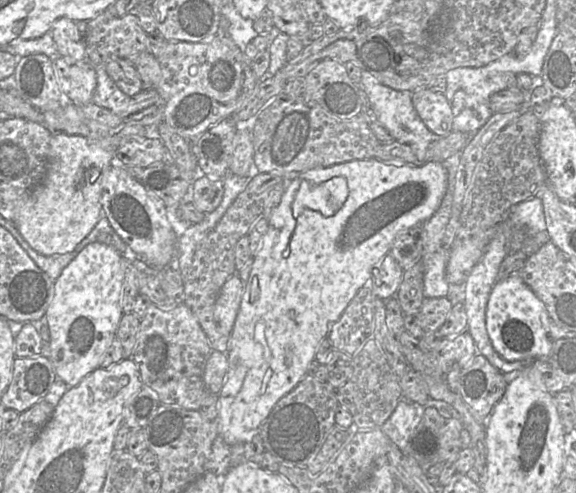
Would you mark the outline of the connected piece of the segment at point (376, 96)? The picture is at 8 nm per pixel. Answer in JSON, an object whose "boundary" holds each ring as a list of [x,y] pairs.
{"boundary":[[[367,71],[361,72],[361,85],[368,95],[378,122],[395,141],[409,145],[417,158],[422,159],[426,149],[440,137],[432,133],[419,118],[412,103],[412,92],[385,86]]]}

